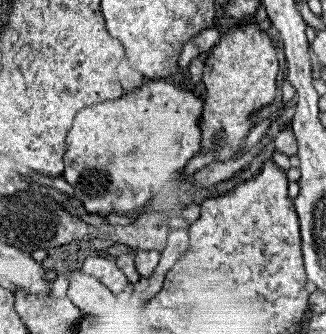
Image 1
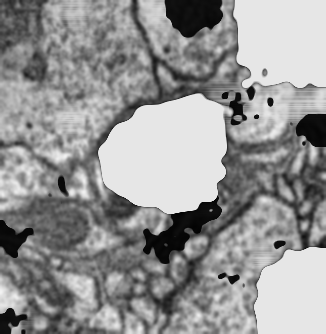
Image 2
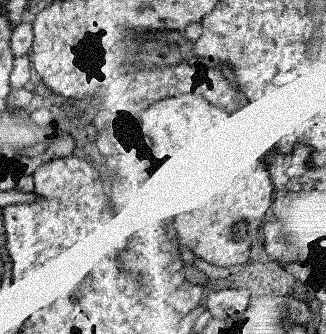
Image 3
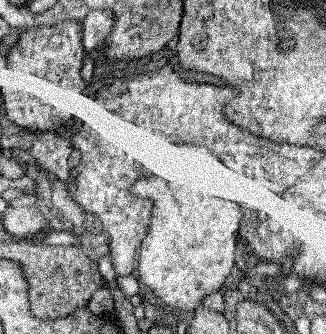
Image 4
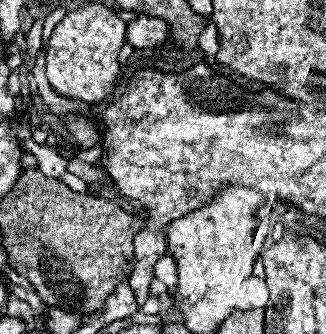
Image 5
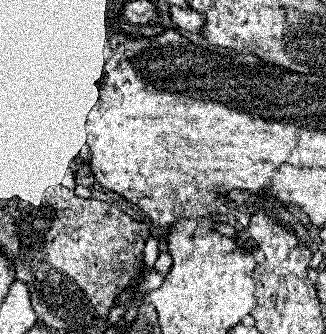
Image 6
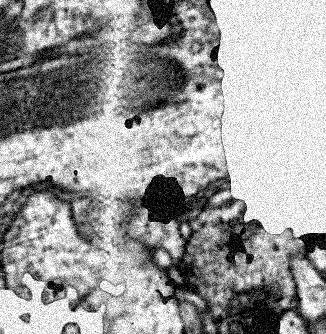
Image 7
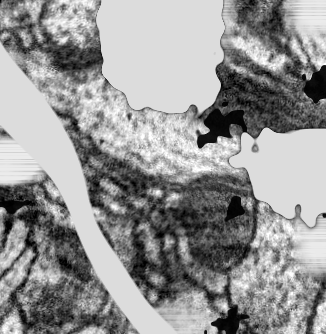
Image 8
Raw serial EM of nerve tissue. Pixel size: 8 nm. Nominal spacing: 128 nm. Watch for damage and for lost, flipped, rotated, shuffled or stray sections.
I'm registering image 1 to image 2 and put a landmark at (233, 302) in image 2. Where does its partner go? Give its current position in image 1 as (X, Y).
(234, 258)

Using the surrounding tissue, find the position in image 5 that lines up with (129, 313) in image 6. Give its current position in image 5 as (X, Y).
(136, 309)

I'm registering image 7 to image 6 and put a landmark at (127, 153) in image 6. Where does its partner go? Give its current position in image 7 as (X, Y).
(208, 149)

